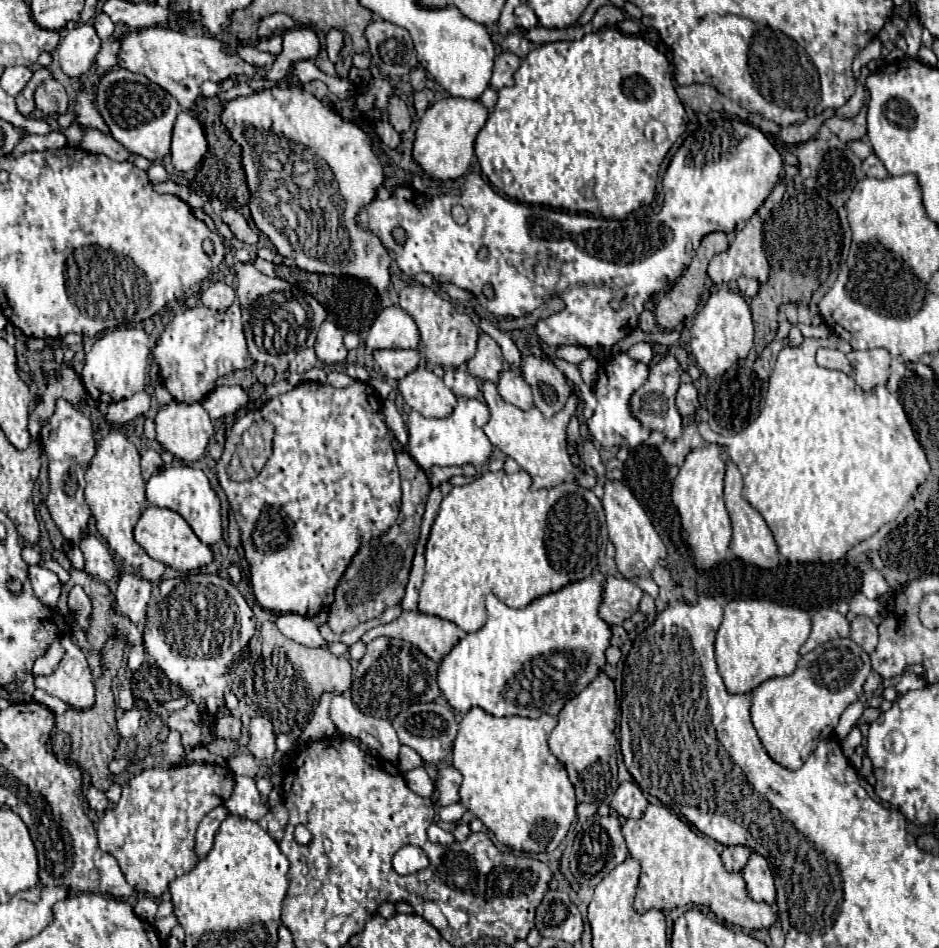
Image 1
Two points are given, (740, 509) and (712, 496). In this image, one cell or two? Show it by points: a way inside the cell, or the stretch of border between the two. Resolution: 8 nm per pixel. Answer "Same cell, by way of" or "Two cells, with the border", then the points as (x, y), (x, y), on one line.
Two cells, with the border (727, 459), (723, 497), (733, 530), (729, 547), (730, 554)

